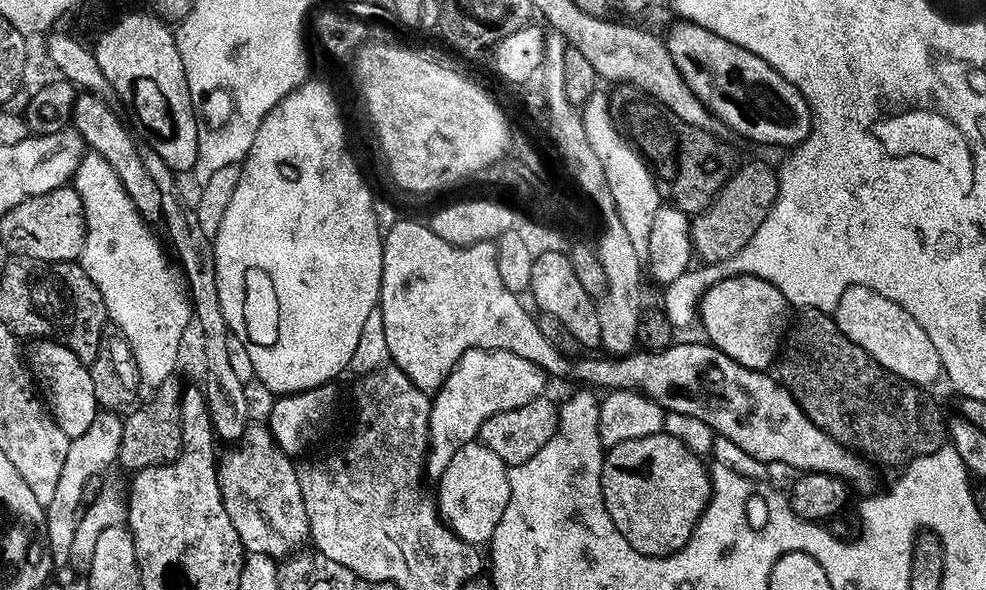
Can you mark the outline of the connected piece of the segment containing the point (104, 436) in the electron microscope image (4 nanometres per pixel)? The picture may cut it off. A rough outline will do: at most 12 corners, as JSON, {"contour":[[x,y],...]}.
{"contour":[[96,413],[46,505],[55,567],[69,565],[86,482],[119,461],[124,420]]}

